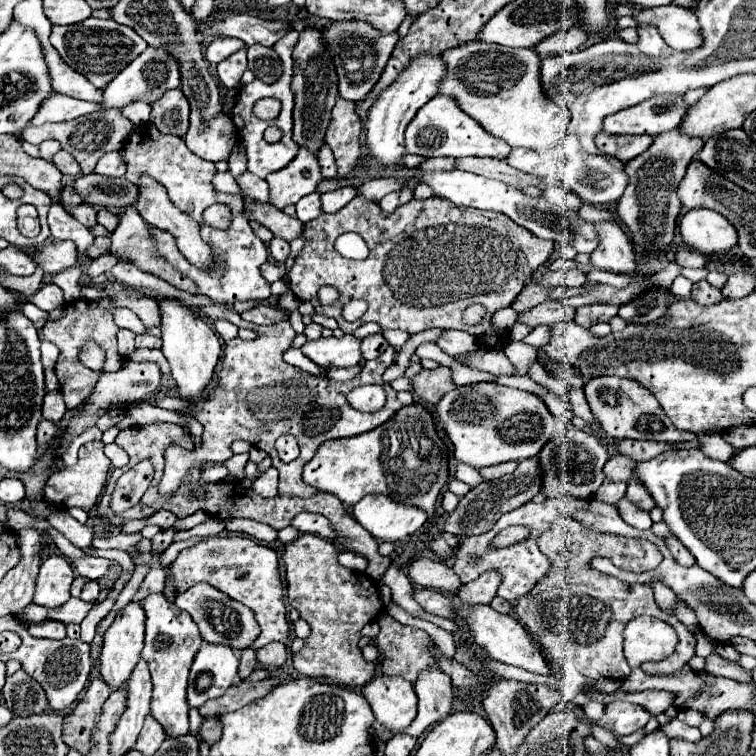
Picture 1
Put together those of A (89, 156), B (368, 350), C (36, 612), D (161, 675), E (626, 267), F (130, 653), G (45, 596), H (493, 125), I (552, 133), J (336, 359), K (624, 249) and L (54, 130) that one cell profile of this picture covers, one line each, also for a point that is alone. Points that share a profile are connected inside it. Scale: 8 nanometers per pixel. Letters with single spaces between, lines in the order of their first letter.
A L
B
C
D
E K
F
G
H I
J

